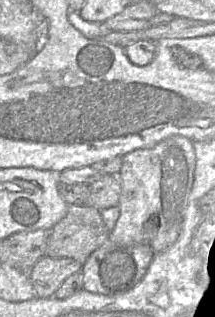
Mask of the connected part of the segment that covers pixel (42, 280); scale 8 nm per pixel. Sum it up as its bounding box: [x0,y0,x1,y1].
[30,256,83,297]

